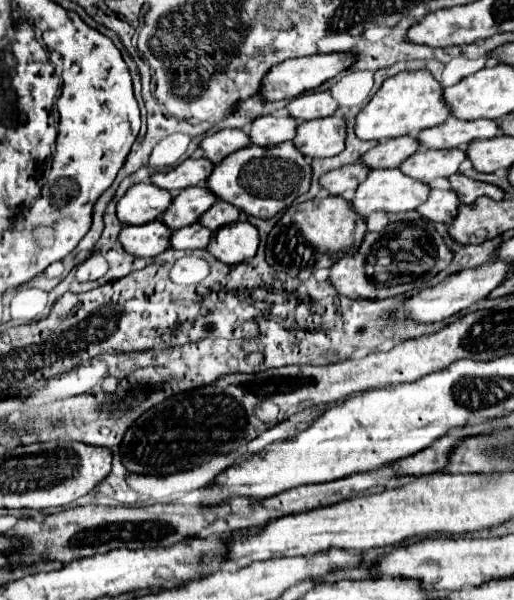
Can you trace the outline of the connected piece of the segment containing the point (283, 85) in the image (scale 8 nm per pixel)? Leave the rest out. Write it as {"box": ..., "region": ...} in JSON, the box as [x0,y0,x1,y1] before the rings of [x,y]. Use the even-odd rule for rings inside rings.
{"box":[257,54,353,102],"region":[[[313,54],[313,56],[295,58],[295,60],[285,60],[285,62],[273,66],[265,74],[263,90],[259,90],[257,94],[261,96],[263,102],[277,102],[277,100],[295,98],[295,96],[301,96],[303,92],[315,90],[317,86],[321,86],[323,82],[331,80],[339,72],[347,70],[347,66],[351,66],[351,64],[353,64],[353,56],[351,54]]]}

